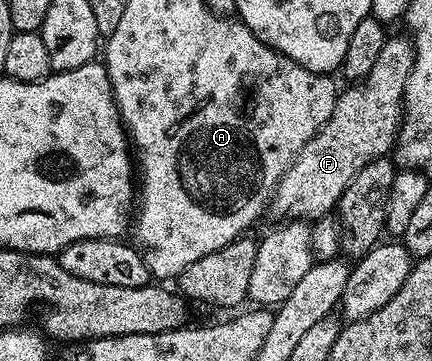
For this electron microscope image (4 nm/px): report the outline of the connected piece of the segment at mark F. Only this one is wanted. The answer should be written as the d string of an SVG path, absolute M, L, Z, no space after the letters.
M388 38L367 78L348 86L351 88L336 98L329 121L325 121L323 128L301 149L275 186L269 208L269 215L275 221L314 221L332 214L349 181L353 181L369 161L392 154L395 140L399 138L399 125L403 122L403 94L414 60L415 46L410 38Z

